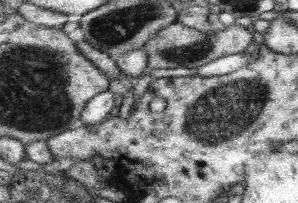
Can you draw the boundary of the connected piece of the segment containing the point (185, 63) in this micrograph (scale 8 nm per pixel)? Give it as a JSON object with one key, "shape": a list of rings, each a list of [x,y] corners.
{"shape":[[[176,21],[172,25],[168,25],[168,27],[156,31],[156,35],[149,42],[146,42],[143,48],[149,53],[150,68],[174,69],[174,67],[190,67],[190,69],[197,69],[215,59],[226,57],[226,55],[243,53],[250,47],[252,42],[254,42],[252,31],[238,24],[206,34]]]}

